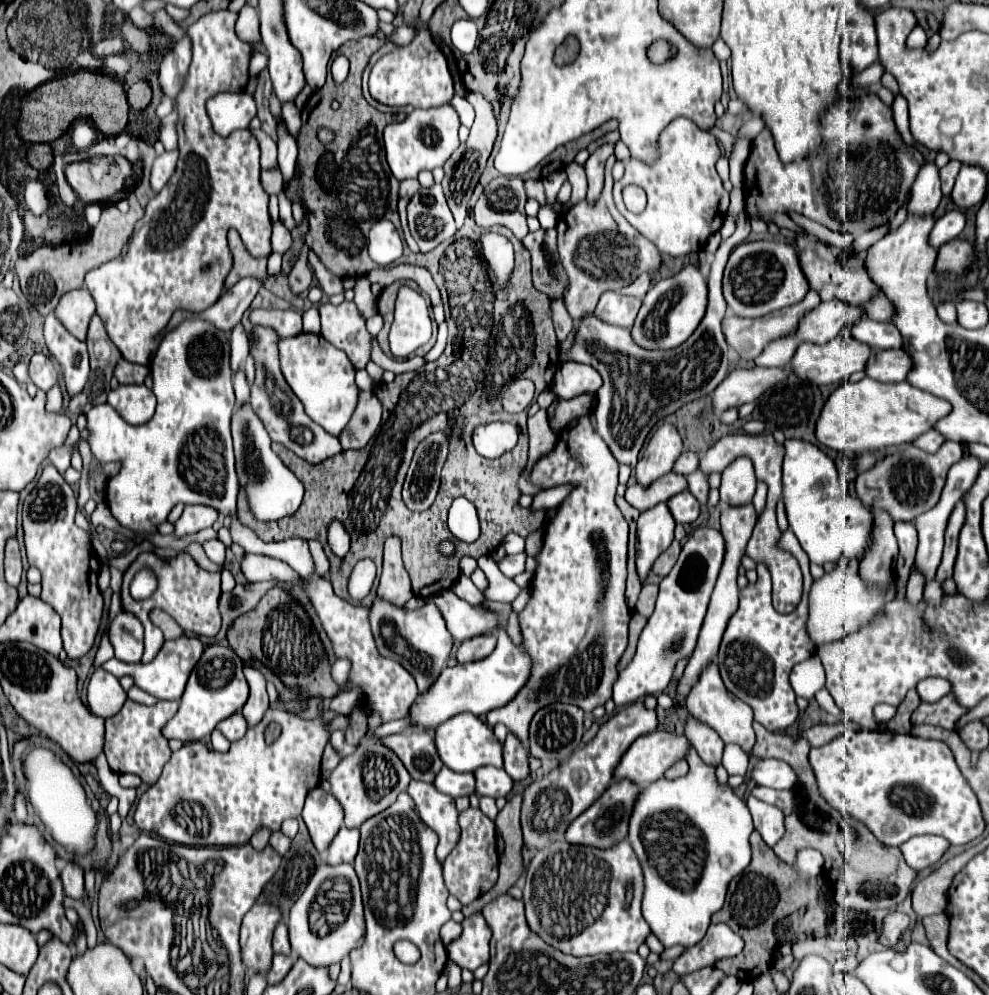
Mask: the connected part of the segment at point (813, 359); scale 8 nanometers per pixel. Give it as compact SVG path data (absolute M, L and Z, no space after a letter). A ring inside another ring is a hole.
M838 335L838 339L832 339L826 345L814 345L814 343L800 343L790 365L792 371L806 381L812 381L816 385L832 385L832 383L840 383L846 377L850 377L852 373L858 371L866 371L868 363L876 357L876 349L872 349L866 343L856 341L854 337L842 337Z

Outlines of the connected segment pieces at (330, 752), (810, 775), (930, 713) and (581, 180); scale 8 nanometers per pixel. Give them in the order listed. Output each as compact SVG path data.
M328 743L326 749L324 749L324 757L322 757L322 771L332 771L338 765L340 759L342 759L342 755L338 755Z
M754 723L754 731L756 731L756 745L752 751L754 757L758 757L758 759L766 759L766 757L782 759L782 761L790 763L794 767L794 771L798 771L798 779L804 787L818 787L816 775L814 775L812 765L808 761L808 753L810 753L808 739L798 737L794 741L784 733L770 733L758 723Z
M950 693L936 703L920 703L912 713L912 723L930 723L940 725L944 729L956 729L960 717L964 717L970 709L962 707L956 697Z
M570 163L566 165L566 173L568 173L568 181L572 185L572 197L566 205L566 209L574 207L576 203L584 201L586 199L586 189L588 189L588 183L586 183L586 173L584 173L584 167L576 165L576 163Z

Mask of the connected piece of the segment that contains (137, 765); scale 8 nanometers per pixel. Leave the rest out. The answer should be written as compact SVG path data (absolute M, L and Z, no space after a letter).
M126 699L124 707L118 715L106 719L106 745L104 753L108 757L108 765L114 773L134 773L144 779L144 783L154 783L164 763L170 759L170 747L168 739L162 735L164 725L176 715L178 703L174 701L158 701L154 707L140 705L132 699Z

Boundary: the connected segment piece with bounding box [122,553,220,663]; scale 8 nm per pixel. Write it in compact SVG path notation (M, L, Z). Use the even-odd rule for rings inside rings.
M140 553L136 557L136 561L126 569L124 573L124 583L122 583L122 609L124 611L130 611L132 615L136 615L140 619L140 623L144 625L144 657L142 657L142 663L150 663L156 653L160 651L162 643L164 643L164 637L162 637L162 631L158 627L154 627L148 619L148 613L152 609L162 609L166 611L168 615L172 615L176 619L178 625L182 625L182 629L186 631L192 631L196 635L206 635L206 637L214 637L220 629L220 613L218 613L218 597L220 597L220 573L210 573L206 569L202 569L188 553L178 553L174 559L162 559L154 553ZM142 567L152 567L158 575L158 589L156 593L150 597L150 599L144 599L144 601L134 601L130 597L130 581L132 577L136 575L136 571L140 571Z

